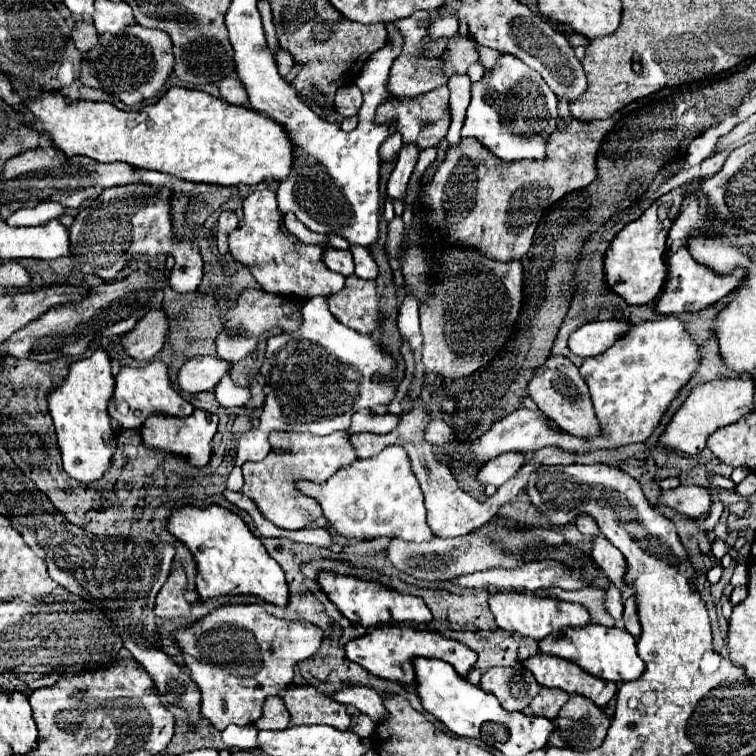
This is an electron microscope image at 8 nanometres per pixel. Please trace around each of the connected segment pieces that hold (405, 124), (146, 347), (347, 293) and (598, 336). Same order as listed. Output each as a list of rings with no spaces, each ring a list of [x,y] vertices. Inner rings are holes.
[[[439,86],[427,94],[421,94],[421,96],[415,96],[415,98],[405,98],[405,100],[399,100],[399,98],[391,98],[387,102],[383,102],[377,110],[377,122],[393,122],[397,120],[397,130],[403,134],[403,142],[409,142],[409,144],[417,144],[419,150],[427,148],[427,146],[435,146],[449,130],[449,114],[445,112],[449,104],[449,88],[447,86]]]
[[[149,310],[143,320],[139,320],[135,328],[121,338],[121,344],[129,356],[147,362],[163,348],[169,324],[171,316],[167,310]]]
[[[351,274],[345,288],[329,296],[329,308],[341,324],[353,330],[365,334],[379,330],[379,298],[375,292],[375,280],[363,280]]]
[[[601,320],[597,330],[575,330],[569,338],[569,350],[581,358],[597,356],[613,346],[631,326],[627,320]]]

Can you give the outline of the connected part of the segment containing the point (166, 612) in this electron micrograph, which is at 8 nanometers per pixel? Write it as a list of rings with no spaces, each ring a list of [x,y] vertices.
[[[183,570],[171,572],[171,576],[165,582],[165,586],[157,594],[155,616],[161,616],[161,618],[177,618],[177,616],[189,614],[189,602],[183,598],[185,586],[187,586],[187,580],[185,580]]]

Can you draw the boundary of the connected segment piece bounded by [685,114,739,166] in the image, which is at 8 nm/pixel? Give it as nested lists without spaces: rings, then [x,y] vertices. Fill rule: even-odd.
[[[731,114],[731,116],[727,116],[721,124],[709,128],[709,130],[703,132],[701,136],[697,136],[697,138],[689,144],[689,148],[687,148],[687,156],[685,156],[687,164],[689,164],[689,166],[695,166],[695,164],[699,164],[701,160],[705,160],[707,156],[711,156],[713,150],[715,150],[717,140],[719,140],[721,136],[725,136],[727,132],[731,132],[731,130],[737,126],[737,122],[739,122],[737,116]]]

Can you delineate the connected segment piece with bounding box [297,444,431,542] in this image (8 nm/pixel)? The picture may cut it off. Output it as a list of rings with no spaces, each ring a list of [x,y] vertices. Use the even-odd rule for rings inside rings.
[[[391,444],[373,458],[359,458],[349,468],[341,468],[325,484],[299,482],[297,488],[315,498],[329,526],[347,538],[401,538],[423,542],[431,538],[431,528],[425,522],[425,506],[419,482],[411,470],[407,452]]]

